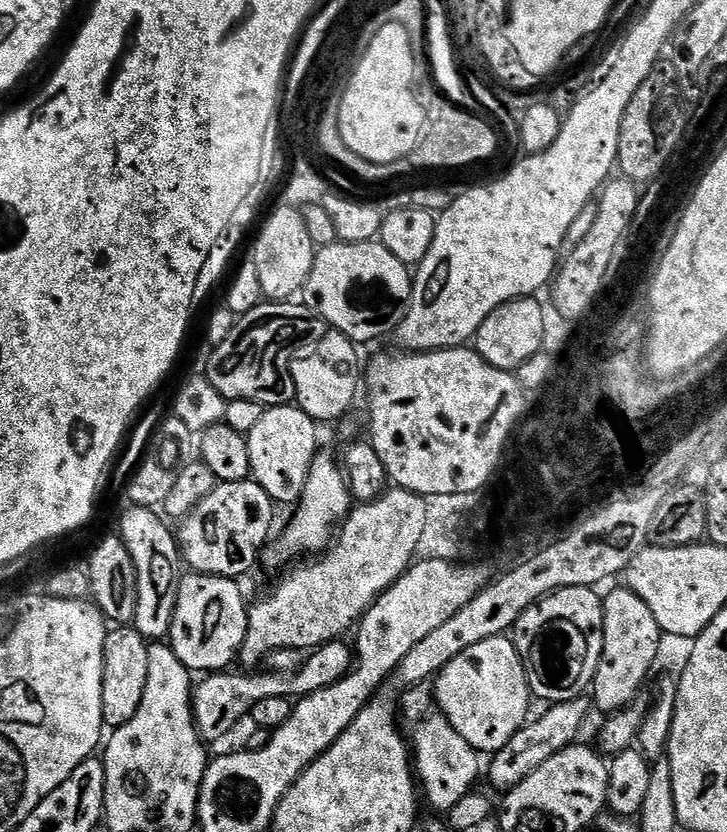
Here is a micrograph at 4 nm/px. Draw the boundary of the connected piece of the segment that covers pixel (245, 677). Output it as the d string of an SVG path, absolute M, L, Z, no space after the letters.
M343 639L332 640L322 647L308 652L306 662L297 672L270 672L267 670L225 670L214 672L203 677L204 680L195 685L192 694L192 709L196 719L198 734L206 742L220 740L240 719L251 713L252 707L262 698L299 698L309 696L318 690L326 690L326 686L334 686L348 673L354 663L354 652L344 645Z

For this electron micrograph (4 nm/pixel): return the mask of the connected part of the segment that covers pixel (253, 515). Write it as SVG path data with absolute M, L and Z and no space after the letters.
M251 478L229 484L217 483L215 490L206 494L194 511L179 521L178 543L183 563L191 571L207 576L240 578L243 572L258 564L269 543L272 508L274 502L266 490Z

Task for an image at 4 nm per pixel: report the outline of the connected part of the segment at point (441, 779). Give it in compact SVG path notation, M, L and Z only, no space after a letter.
M433 714L427 720L415 725L416 748L414 744L414 768L418 773L419 783L422 785L422 792L428 795L428 800L436 804L439 800L443 802L455 802L467 792L473 791L476 775L481 775L481 757L475 748L450 726L450 722L443 714Z

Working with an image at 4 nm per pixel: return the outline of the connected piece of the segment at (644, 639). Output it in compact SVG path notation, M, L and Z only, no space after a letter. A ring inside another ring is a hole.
M626 586L613 590L604 601L604 645L602 658L598 658L598 670L592 679L590 700L604 714L621 712L637 699L640 687L648 680L656 659L660 656L660 640L662 633L658 622L654 622L654 614L650 614L650 606L638 598Z

